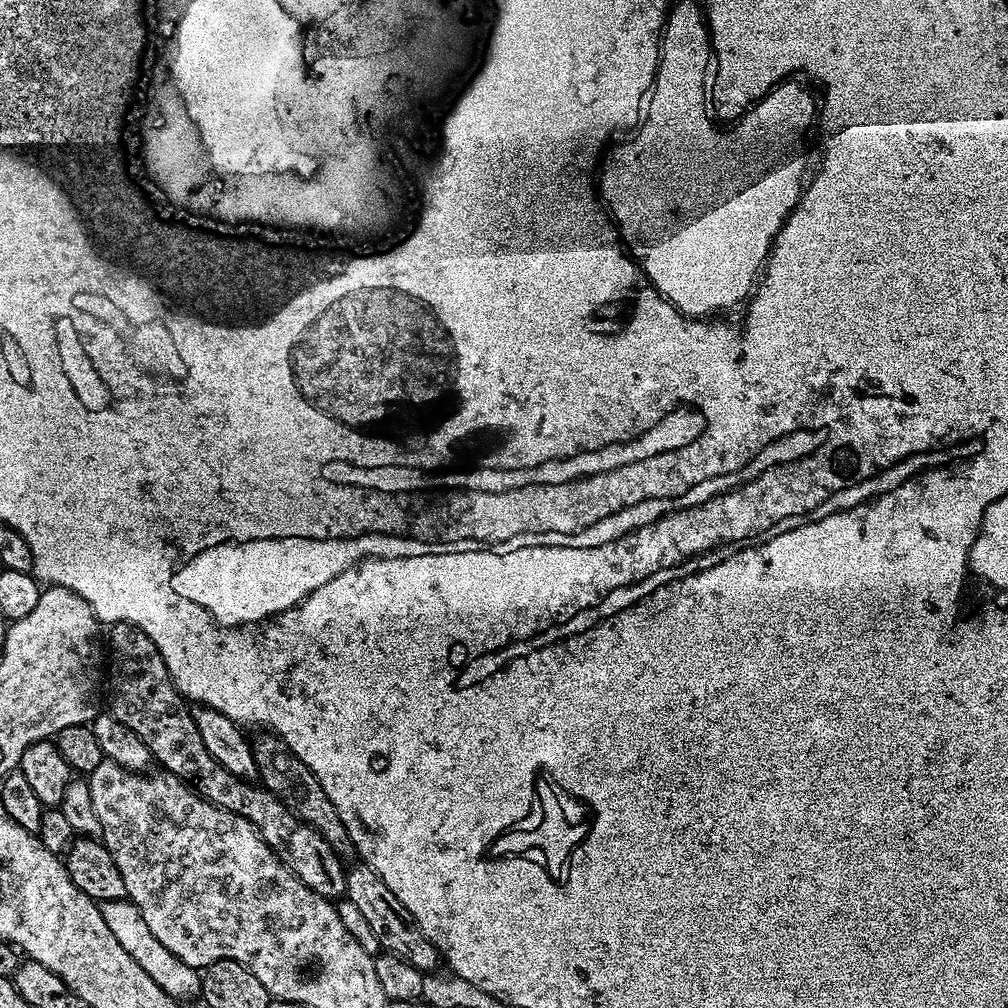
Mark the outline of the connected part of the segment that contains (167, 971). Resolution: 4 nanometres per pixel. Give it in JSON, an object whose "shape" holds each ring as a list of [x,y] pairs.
{"shape":[[[125,898],[101,903],[100,913],[102,919],[106,921],[106,927],[112,931],[114,938],[118,938],[122,950],[126,950],[126,954],[130,954],[130,958],[134,958],[134,962],[138,962],[138,966],[142,966],[142,970],[146,970],[146,974],[150,974],[150,978],[154,978],[154,982],[158,982],[158,986],[166,990],[166,994],[176,997],[181,1002],[187,1001],[187,996],[194,996],[194,998],[200,996],[201,973],[197,969],[186,966],[174,953],[166,950],[166,946],[162,946],[162,942],[154,938],[154,934],[150,934],[150,926],[146,926],[146,918],[142,918],[142,914],[131,900]]]}

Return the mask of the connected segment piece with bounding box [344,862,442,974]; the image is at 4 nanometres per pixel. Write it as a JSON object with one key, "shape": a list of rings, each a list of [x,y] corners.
{"shape":[[[356,862],[347,869],[344,890],[346,898],[350,902],[354,902],[363,917],[367,919],[367,924],[378,938],[383,951],[402,958],[410,966],[414,966],[419,972],[425,974],[435,973],[439,969],[436,967],[441,967],[440,952],[424,937],[418,922],[410,914],[410,910],[406,910],[406,906],[402,906],[402,902],[398,902],[398,898],[390,891],[390,886],[386,886],[386,882],[378,879],[376,871],[369,864]]]}

